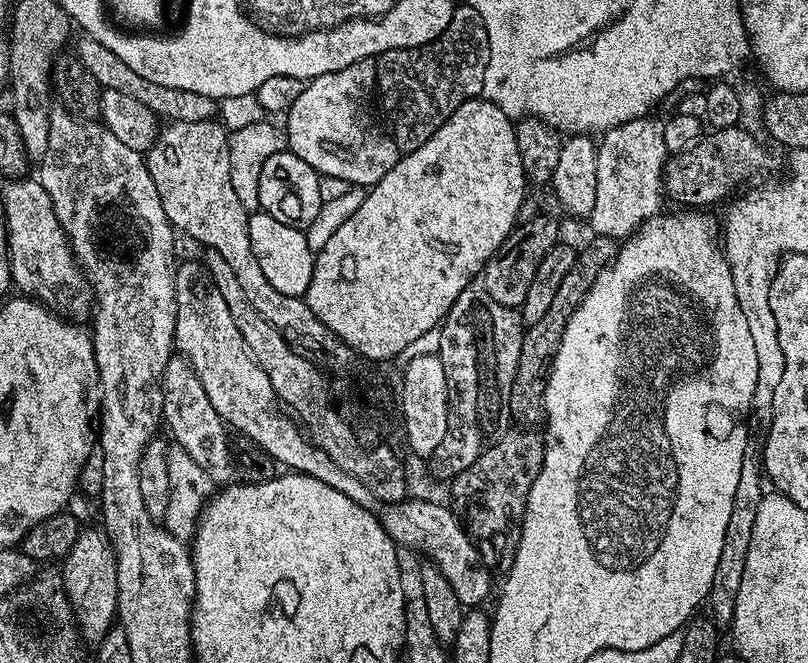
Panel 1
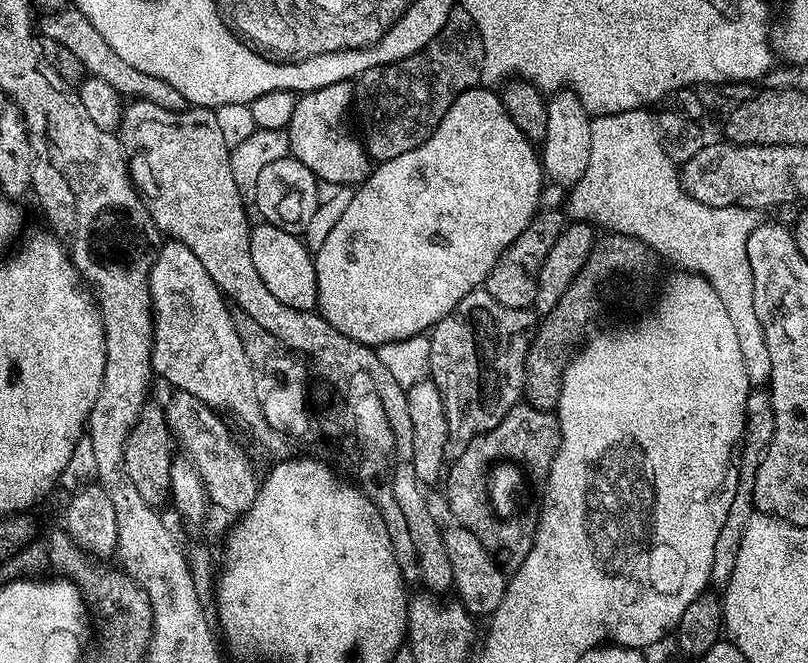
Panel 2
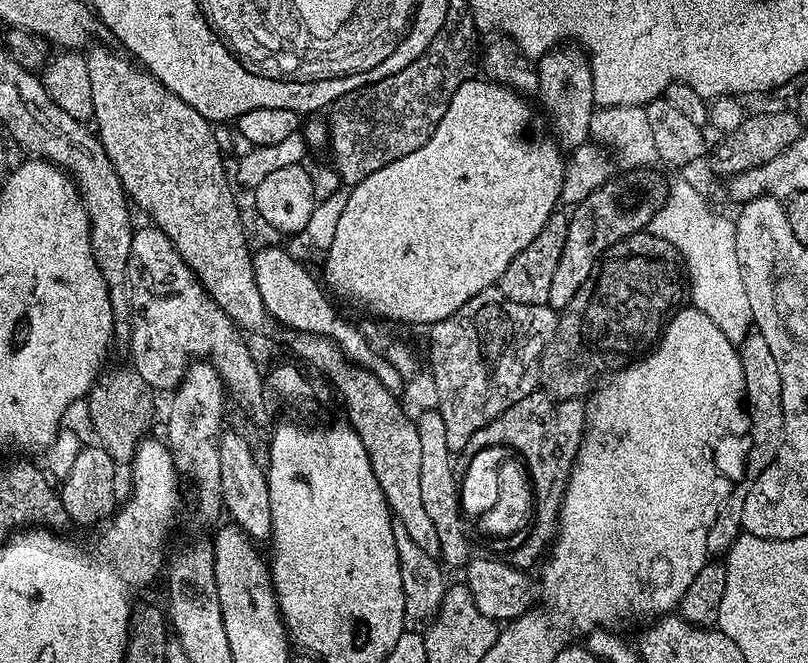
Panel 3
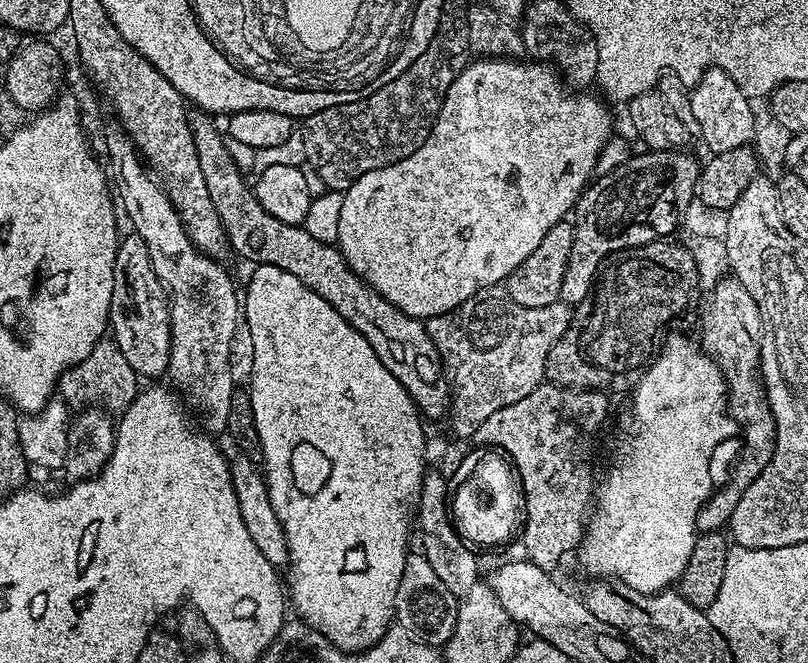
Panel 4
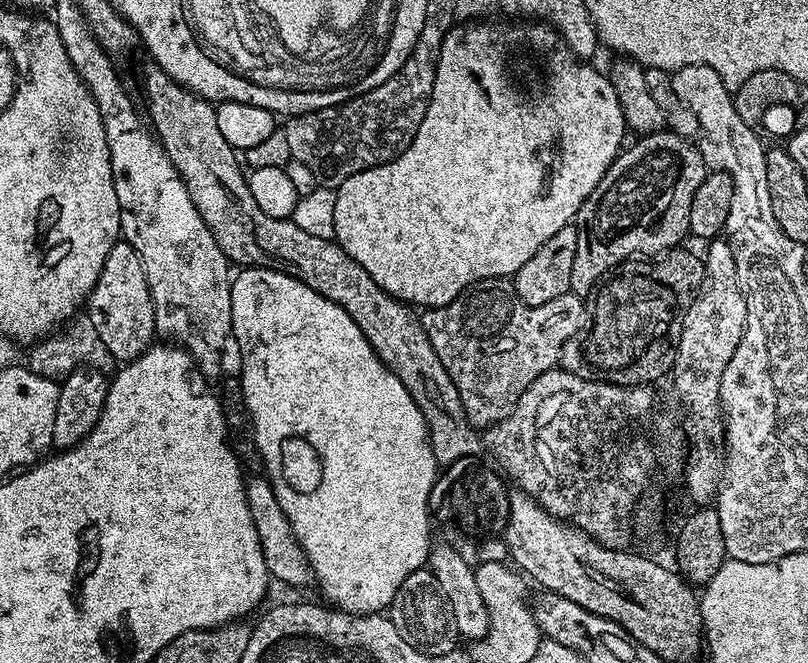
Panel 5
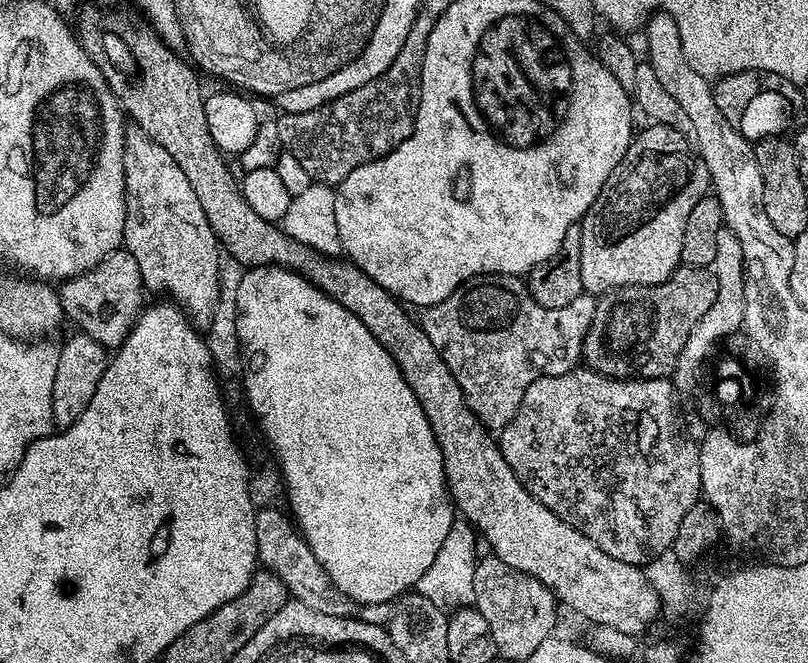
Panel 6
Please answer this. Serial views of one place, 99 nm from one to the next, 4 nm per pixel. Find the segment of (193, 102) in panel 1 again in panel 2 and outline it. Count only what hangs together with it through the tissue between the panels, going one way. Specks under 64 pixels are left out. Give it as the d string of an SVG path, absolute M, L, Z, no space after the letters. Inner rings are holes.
M65 6L59 12L45 15L43 19L43 39L53 40L66 46L66 50L70 50L70 54L74 54L74 58L78 58L78 62L82 62L88 76L97 76L102 82L114 86L114 90L121 98L145 100L152 102L154 106L162 106L162 110L174 112L184 112L190 107L188 100L182 98L182 94L178 94L178 90L174 90L174 86L170 86L170 82L162 82L162 78L154 78L152 74L146 74L142 70L130 66L130 62L122 62L122 58L118 58L118 54L114 54L114 50L110 50L106 38L102 38L102 34L98 34L98 30L94 30L94 26L90 26L90 22L75 6Z

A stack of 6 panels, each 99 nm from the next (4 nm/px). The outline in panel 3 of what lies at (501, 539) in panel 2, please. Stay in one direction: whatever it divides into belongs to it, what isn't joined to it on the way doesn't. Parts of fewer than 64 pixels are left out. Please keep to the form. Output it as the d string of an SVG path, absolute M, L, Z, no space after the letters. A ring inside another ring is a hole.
M537 390L511 404L502 414L498 414L498 418L494 418L486 426L482 426L482 430L475 432L470 437L470 442L466 442L463 451L465 457L474 456L488 447L503 445L527 465L534 493L534 523L527 529L528 537L512 552L510 563L513 568L535 569L549 551L552 541L556 539L560 498L564 495L570 466L576 460L576 451L580 449L585 423L586 408L579 399L557 400Z

